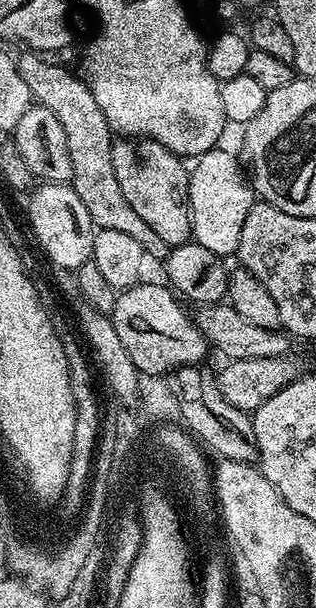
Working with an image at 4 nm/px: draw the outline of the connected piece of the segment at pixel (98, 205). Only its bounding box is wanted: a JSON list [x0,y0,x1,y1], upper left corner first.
[16,49,169,261]

